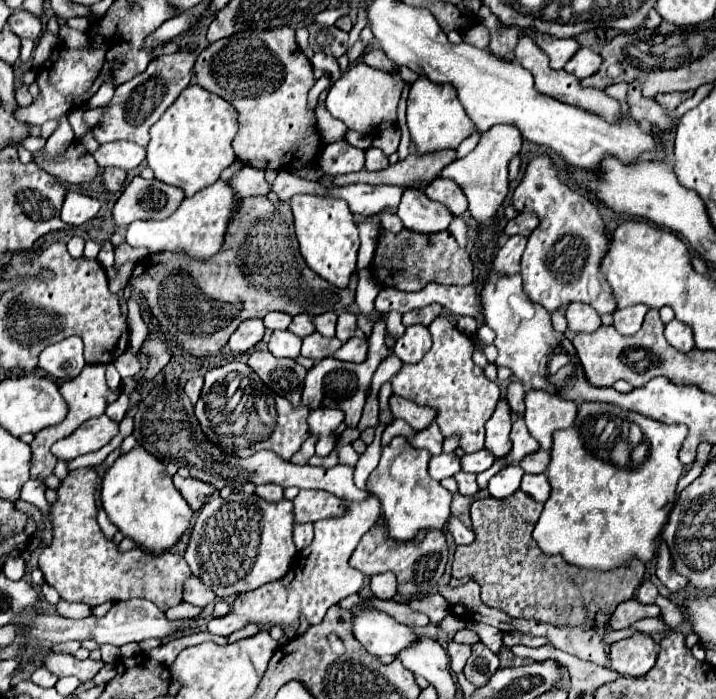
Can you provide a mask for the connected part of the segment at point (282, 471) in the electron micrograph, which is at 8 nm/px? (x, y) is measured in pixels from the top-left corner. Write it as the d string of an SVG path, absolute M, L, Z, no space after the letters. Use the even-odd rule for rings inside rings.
M260 450L248 458L236 458L232 456L232 464L240 470L250 472L250 478L254 478L256 484L278 484L282 488L286 486L296 486L296 488L318 488L318 490L326 490L338 498L346 498L346 500L364 500L368 496L368 492L358 490L352 482L352 466L346 464L336 464L334 468L322 468L322 466L296 466L290 462L284 462L276 452L272 450Z

